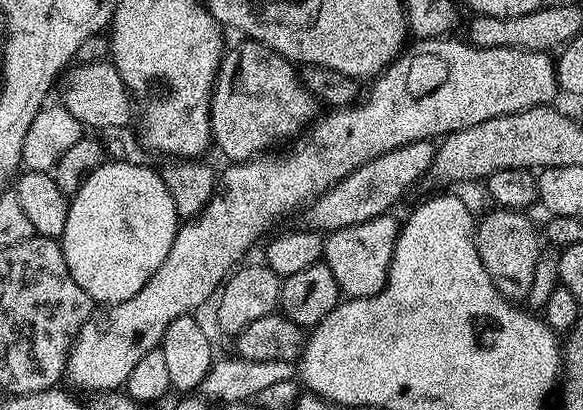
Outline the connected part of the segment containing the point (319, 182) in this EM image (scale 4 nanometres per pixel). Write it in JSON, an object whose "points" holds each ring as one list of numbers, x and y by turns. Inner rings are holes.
{"points":[[419,39,414,43,415,49,411,47,404,48,403,52,370,82,371,90,366,93,362,99,356,100,354,105,344,105,342,107,332,108,327,111,327,114,320,116,310,127,303,130,294,138,292,147,288,153,283,153,280,157,271,157,275,155,256,155,249,161,236,161,228,164,227,170,224,173,218,174,215,190,212,193,212,198,209,199,208,205,199,213,198,216,192,217,191,220,184,220,180,224,177,235,173,239,173,247,169,247,169,255,165,255,165,263,161,263,161,267,157,267,157,271,149,279,149,283,145,283,145,287,141,287,141,291,137,291,137,295,133,295,129,299,119,301,115,305,109,305,99,310,92,312,90,321,87,321,81,327,78,337,75,339,74,345,71,347,71,358,67,361,67,371,65,374,66,380,72,381,79,389,87,389,86,391,115,391,120,387,126,386,129,374,133,372,133,367,137,364,144,355,149,355,149,351,160,348,163,343,163,336,169,327,169,323,173,323,173,319,178,317,186,317,194,314,194,309,199,309,207,300,214,298,220,292,221,286,226,282,229,274,244,260,243,256,258,243,259,240,264,240,263,233,270,234,275,224,282,219,286,213,291,213,294,209,299,209,306,206,308,203,321,196,327,189,331,189,341,179,345,179,357,167,361,167,365,163,369,163,373,159,377,159,381,155,390,153,392,149,408,145,414,141,429,141,432,139,442,139,448,133,454,133,456,129,464,129,465,127,473,127,473,123,485,123,485,119,493,119,497,115,513,115,517,111,525,111,529,107,537,107,538,105,551,105,554,102,555,96,560,96,561,90,559,80,555,74,556,58,550,52,542,53,541,51,529,51,528,49,514,49,513,47,489,47,482,49,476,45,463,41,451,41,455,39]]}

